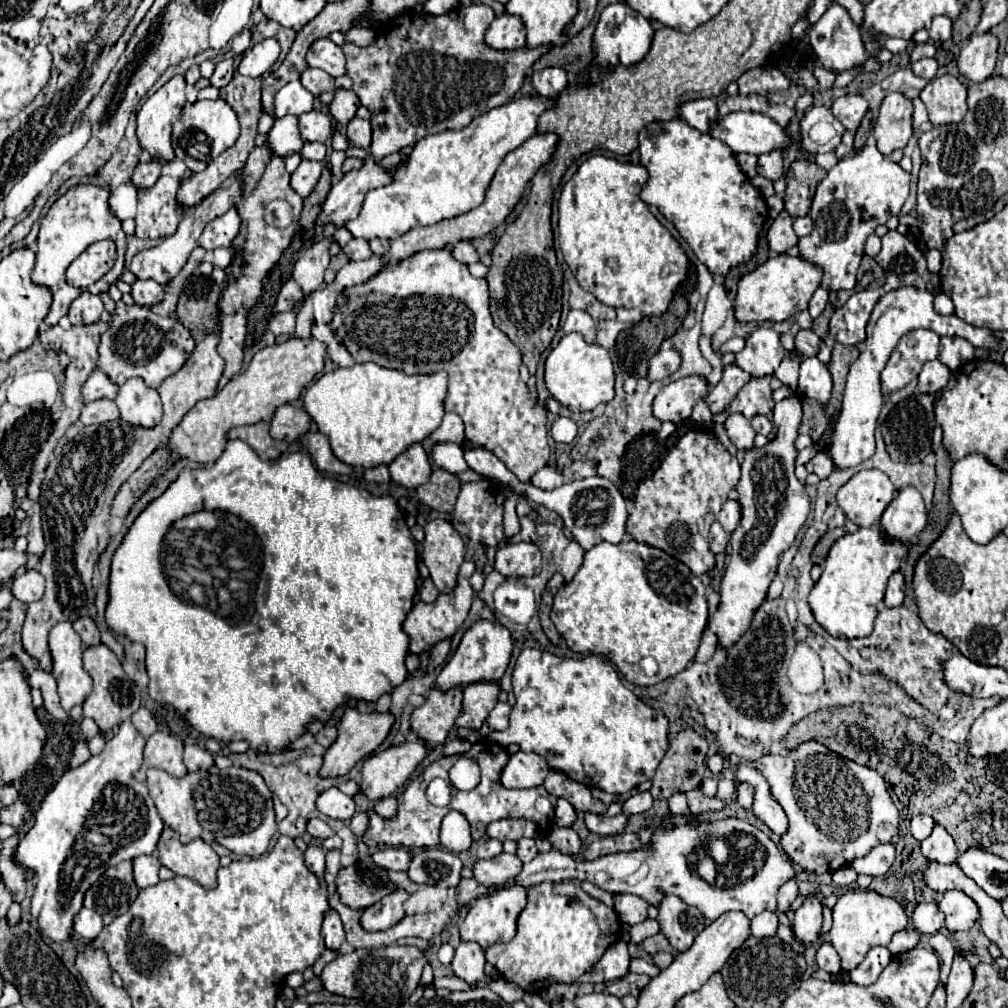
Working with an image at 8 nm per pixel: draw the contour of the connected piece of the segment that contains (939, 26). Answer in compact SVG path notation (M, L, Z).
M935 17L929 27L931 41L947 41L951 37L951 19L949 17Z

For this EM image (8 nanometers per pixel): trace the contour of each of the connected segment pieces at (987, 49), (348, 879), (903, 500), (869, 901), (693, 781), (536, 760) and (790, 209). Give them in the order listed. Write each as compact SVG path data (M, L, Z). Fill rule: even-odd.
M991 33L971 35L971 39L961 47L957 67L959 73L971 83L983 83L991 77L997 61L997 37Z
M377 865L345 867L337 877L337 891L341 901L351 909L367 909L387 893L395 891L387 873Z
M913 485L901 489L885 509L885 515L881 517L879 525L893 539L915 539L927 525L927 511L921 493Z
M859 889L859 891L849 891L837 899L833 907L833 927L829 931L829 937L831 945L835 947L841 959L841 969L851 971L865 959L871 947L889 945L891 937L897 931L903 931L905 927L907 927L907 915L895 899Z
M681 731L669 741L669 751L663 757L663 763L657 767L655 777L653 777L653 787L651 795L653 799L669 799L673 793L687 793L695 787L701 785L703 773L705 773L705 757L707 757L707 741L697 735L695 731Z
M519 751L509 757L501 771L501 785L507 789L539 787L549 773L547 761L537 753Z
M799 159L791 165L787 173L787 191L785 191L785 211L791 217L805 217L811 211L811 201L817 189L817 183L827 175L817 163Z

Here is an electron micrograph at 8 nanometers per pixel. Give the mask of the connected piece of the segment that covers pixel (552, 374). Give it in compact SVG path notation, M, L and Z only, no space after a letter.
M579 333L565 335L545 361L545 385L553 395L553 399L557 399L571 413L591 411L599 403L609 403L615 395L613 383L615 383L615 373L607 349L595 343L593 345L585 343L583 335Z

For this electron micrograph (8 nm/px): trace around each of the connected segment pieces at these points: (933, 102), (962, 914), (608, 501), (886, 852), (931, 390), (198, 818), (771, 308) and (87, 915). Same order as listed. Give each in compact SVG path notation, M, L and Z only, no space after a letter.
M953 75L931 79L921 91L921 101L933 125L959 123L967 113L967 89Z
M947 891L939 901L939 909L945 915L945 929L949 933L967 931L979 919L979 909L963 891Z
M591 477L567 483L551 493L539 491L539 505L545 505L547 509L553 509L561 515L565 527L571 531L575 541L589 551L599 543L599 539L609 543L621 543L625 537L625 521L627 521L627 509L625 499L619 493L619 489L605 477Z
M883 843L879 847L873 847L867 857L855 859L851 867L861 875L879 877L879 875L885 875L893 863L895 863L895 847L891 843Z
M937 359L927 361L919 373L919 391L935 395L943 387L947 387L949 375L951 375L951 371L943 363L939 363Z
M213 765L209 771L187 773L181 779L165 773L163 769L147 769L147 787L159 817L167 827L179 833L183 843L193 839L203 839L205 843L217 841L237 855L259 857L267 851L277 829L271 791L267 789L263 777L239 765L229 769L219 769Z
M787 253L767 259L761 267L747 273L739 281L735 299L735 317L739 321L785 321L803 309L807 309L815 289L821 283L821 267L813 265L803 257L791 257Z
M83 907L81 911L79 911L79 915L75 917L75 933L79 933L85 941L93 941L97 935L99 935L99 931L103 929L103 919L101 919L101 915L95 911L95 909L87 909L87 907Z

